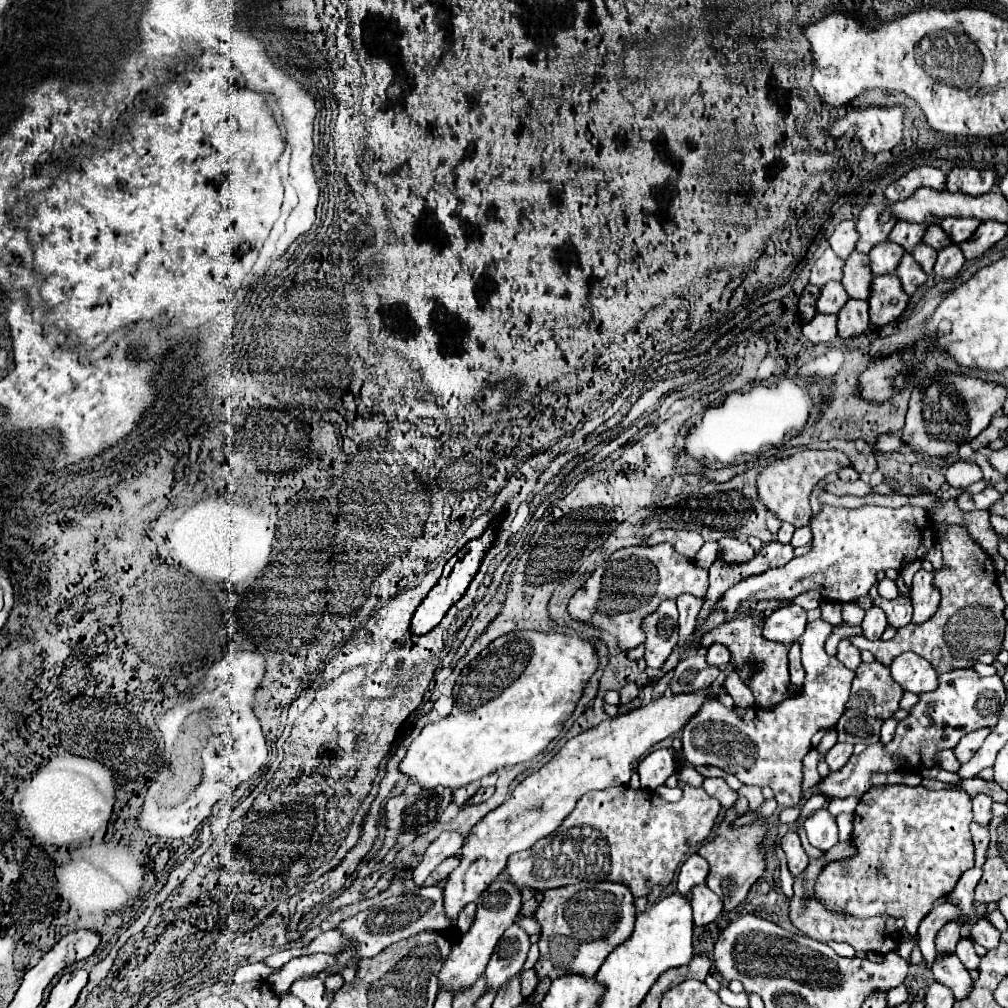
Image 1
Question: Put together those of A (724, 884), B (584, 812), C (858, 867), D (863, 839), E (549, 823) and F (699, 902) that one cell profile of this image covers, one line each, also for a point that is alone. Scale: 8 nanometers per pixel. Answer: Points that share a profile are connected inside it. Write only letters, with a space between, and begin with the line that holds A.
A
B
C D
E
F

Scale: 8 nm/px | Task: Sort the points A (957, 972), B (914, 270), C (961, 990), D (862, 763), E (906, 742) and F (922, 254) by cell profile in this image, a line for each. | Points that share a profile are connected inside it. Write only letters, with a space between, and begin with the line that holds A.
A C
B
D
E
F

